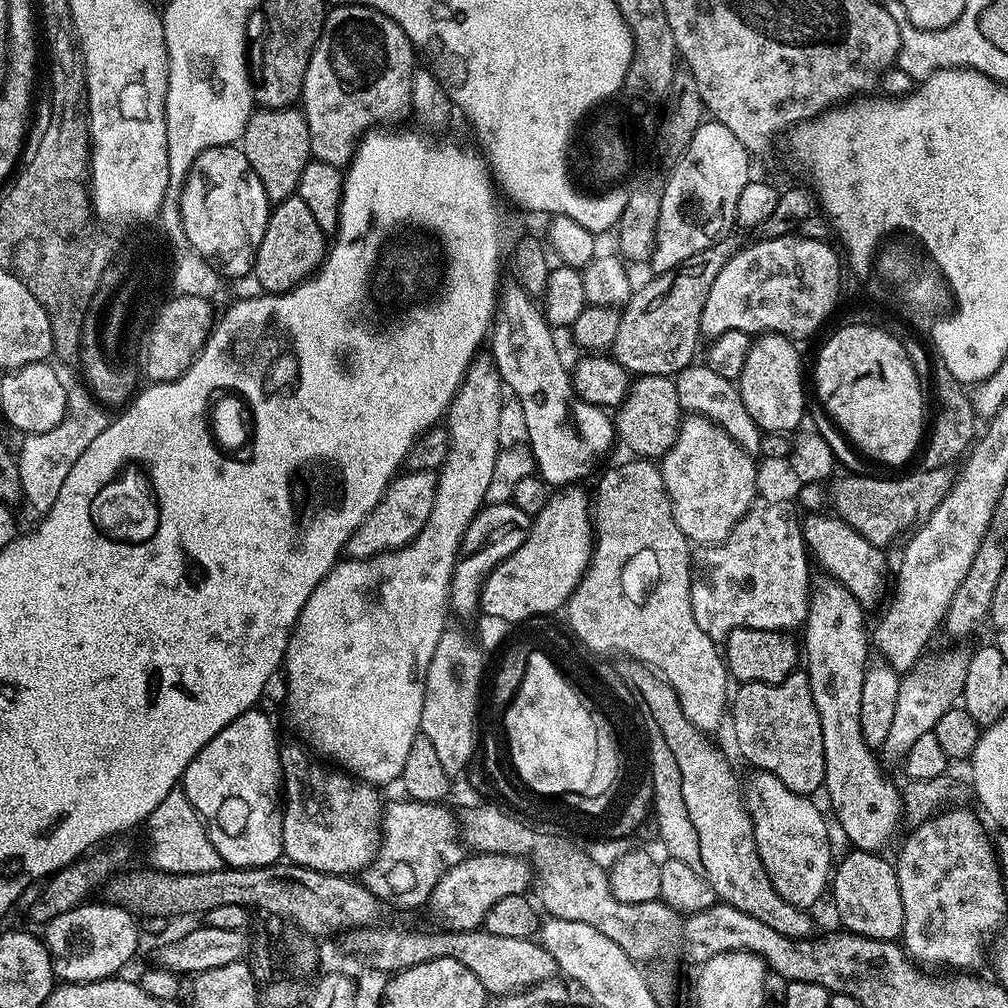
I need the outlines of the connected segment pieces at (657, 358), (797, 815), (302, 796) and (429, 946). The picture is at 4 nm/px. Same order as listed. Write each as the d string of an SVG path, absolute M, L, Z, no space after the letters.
M736 234L725 235L717 244L702 250L702 254L694 254L694 258L674 270L653 275L653 280L641 288L639 285L620 312L617 338L610 347L614 359L633 377L675 377L677 372L691 366L697 359L696 347L702 341L702 306L706 306L710 286L714 286L722 266L741 247L742 240Z
M759 770L751 773L748 784L743 785L742 795L748 806L748 812L752 816L754 826L754 838L758 846L758 854L762 858L762 866L766 866L766 874L770 876L770 882L786 902L805 910L811 909L811 904L820 900L820 895L827 893L830 888L830 877L834 871L834 859L832 860L832 840L828 837L828 824L824 821L822 813L816 809L815 799L807 796L799 796L792 792L774 774Z
M285 743L280 749L283 855L298 867L330 875L351 877L363 873L372 865L372 859L380 849L382 803L376 793L379 791L373 785L321 762L303 743L295 743Z
M373 926L355 928L343 933L342 947L348 953L359 958L367 967L383 974L395 974L401 968L418 966L434 958L454 958L462 962L478 982L482 982L489 997L511 996L513 992L523 992L536 984L555 980L558 969L554 958L532 938L502 938L499 934L490 934L483 930L470 932L406 932L404 929Z

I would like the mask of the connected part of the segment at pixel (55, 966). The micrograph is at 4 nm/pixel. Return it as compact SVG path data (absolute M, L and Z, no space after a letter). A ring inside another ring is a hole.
M85 902L77 906L74 910L66 910L66 914L58 914L58 918L54 918L48 925L43 929L42 939L44 944L48 948L48 953L52 955L52 974L57 981L65 984L89 984L95 980L106 980L117 975L116 972L119 968L124 968L132 960L132 955L136 952L136 947L140 944L140 932L136 929L137 917L133 915L131 911L120 907L116 904L109 904L107 902L101 903L100 913L92 912L91 903Z

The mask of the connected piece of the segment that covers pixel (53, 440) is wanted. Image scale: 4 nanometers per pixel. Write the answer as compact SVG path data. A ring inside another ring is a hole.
M78 384L76 388L74 386L68 388L67 414L58 426L53 428L53 430L29 433L23 437L24 442L20 448L20 452L18 448L16 454L17 464L19 466L19 477L22 480L25 501L38 511L38 514L48 512L52 508L54 502L57 501L58 492L62 488L62 483L66 482L66 477L70 474L70 470L74 468L75 462L78 462L78 459L86 452L90 443L94 442L94 439L98 438L99 434L102 434L102 431L109 422L110 416L104 406L93 399L87 387Z

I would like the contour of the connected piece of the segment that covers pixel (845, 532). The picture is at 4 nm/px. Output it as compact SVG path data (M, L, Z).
M808 514L803 517L804 545L807 546L811 559L825 568L827 575L837 580L865 610L871 610L884 596L884 587L889 587L890 580L884 575L888 572L888 560L885 553L871 544L858 530L854 530L835 514Z

